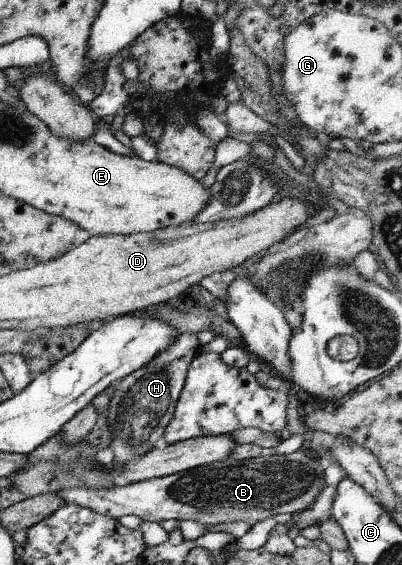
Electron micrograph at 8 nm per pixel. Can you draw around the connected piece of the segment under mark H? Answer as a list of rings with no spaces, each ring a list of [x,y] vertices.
[[[178,332],[174,341],[164,351],[154,355],[154,359],[149,359],[146,365],[142,365],[140,369],[129,373],[115,384],[116,391],[110,397],[106,409],[106,423],[110,432],[110,445],[108,447],[112,451],[113,461],[123,463],[136,458],[138,455],[150,451],[154,447],[154,443],[162,437],[166,424],[173,416],[173,409],[182,389],[188,365],[190,365],[192,358],[199,353],[199,347],[195,333],[182,334]]]

